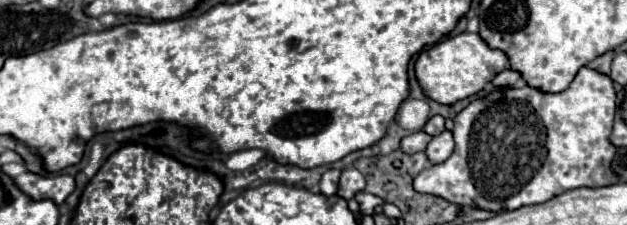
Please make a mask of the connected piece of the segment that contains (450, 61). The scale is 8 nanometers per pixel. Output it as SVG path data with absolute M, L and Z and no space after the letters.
M461 33L421 51L415 61L415 77L429 99L443 105L453 105L465 97L479 93L497 73L507 69L507 65L509 61L503 51L487 47L487 43L477 33Z

